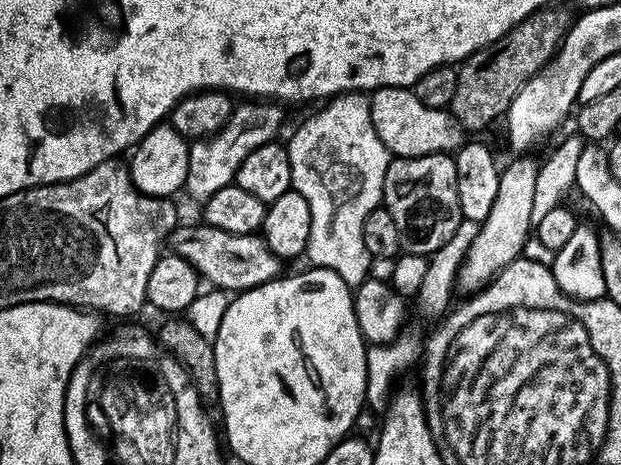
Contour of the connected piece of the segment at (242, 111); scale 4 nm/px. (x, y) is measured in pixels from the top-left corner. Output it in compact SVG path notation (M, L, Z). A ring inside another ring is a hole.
M240 101L233 106L230 121L211 139L197 139L188 144L188 172L184 191L192 199L203 201L214 197L218 189L233 186L236 174L254 149L273 142L284 123L285 108L276 101Z

